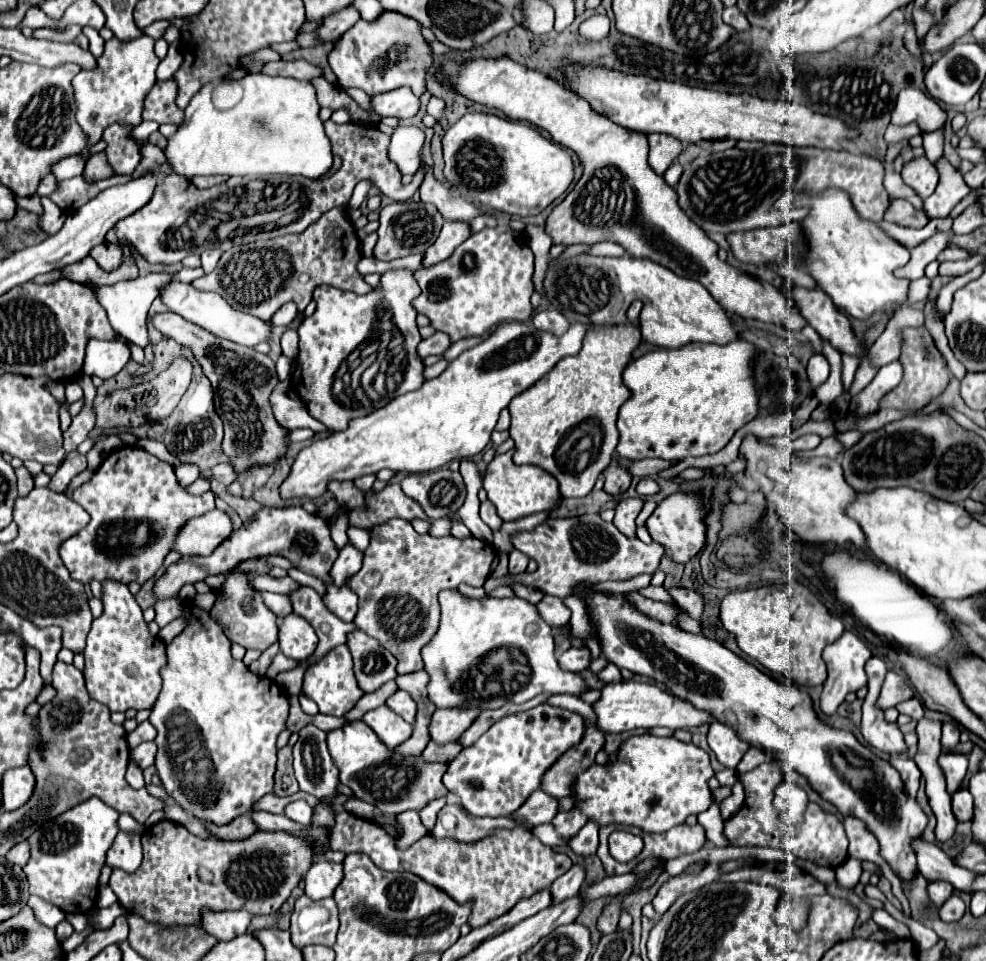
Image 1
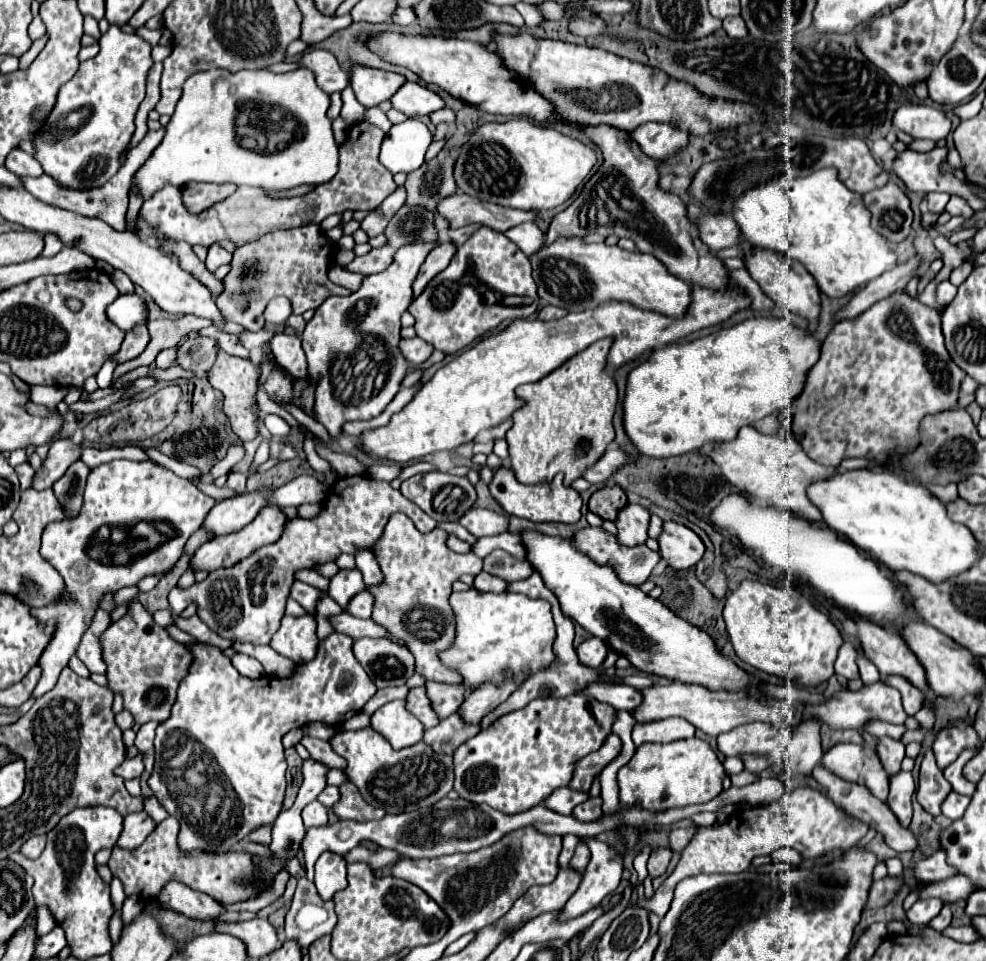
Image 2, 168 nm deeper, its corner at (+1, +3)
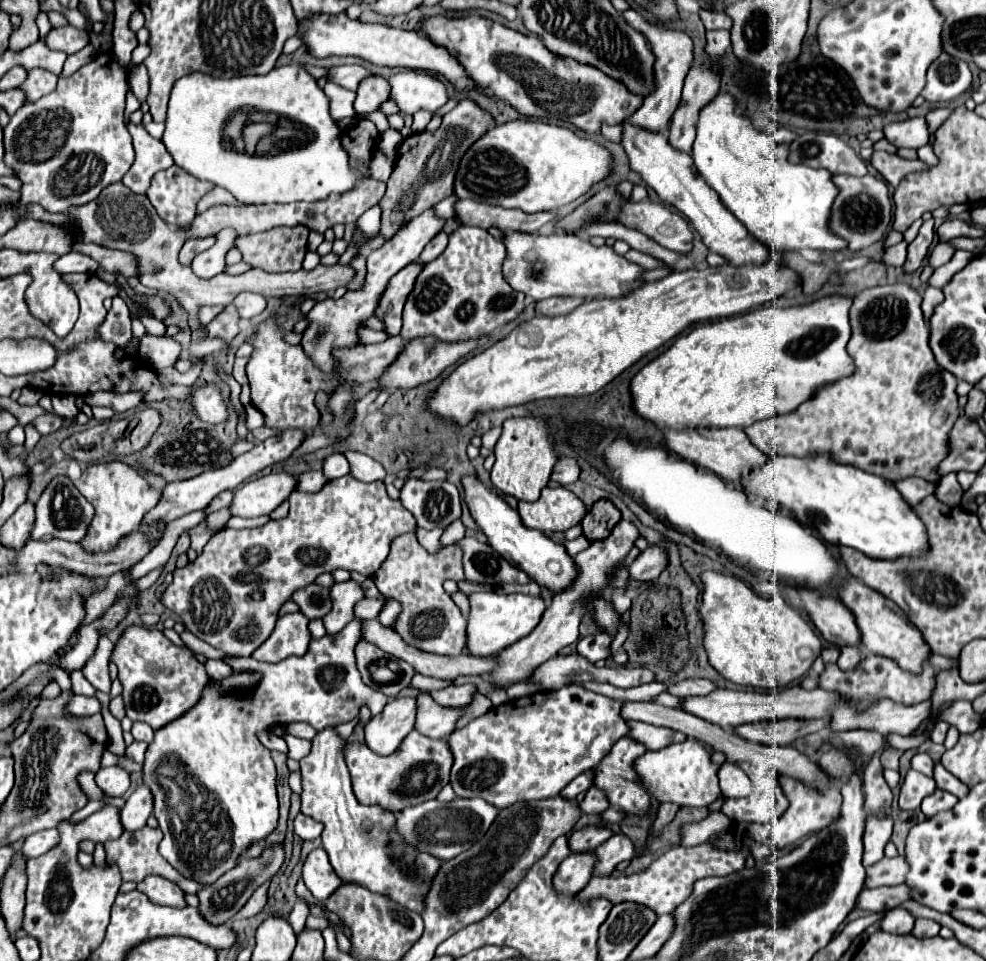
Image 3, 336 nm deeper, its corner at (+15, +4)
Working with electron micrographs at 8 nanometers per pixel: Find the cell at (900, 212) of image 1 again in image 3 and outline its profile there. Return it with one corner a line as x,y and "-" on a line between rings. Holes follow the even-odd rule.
873,175
833,177
833,179
835,185
839,187
837,201
833,203
833,233
841,233
841,237
849,241
849,249
853,251
883,241
893,219
893,207
891,207
887,185

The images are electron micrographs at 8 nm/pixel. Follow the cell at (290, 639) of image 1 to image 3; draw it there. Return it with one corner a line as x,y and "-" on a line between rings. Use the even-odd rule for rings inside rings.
289,613
277,619
277,625
269,639
253,651
253,657
259,661
281,661
285,657
301,657
307,651
311,633
307,629
309,619
303,613

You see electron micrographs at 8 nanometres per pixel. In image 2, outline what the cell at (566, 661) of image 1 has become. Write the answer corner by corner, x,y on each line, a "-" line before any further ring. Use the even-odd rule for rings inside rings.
589,638
585,640
579,648
577,648
577,654
579,654
579,660
585,664
585,666
591,666
591,668
597,668
603,664
605,656
609,652
609,644
601,638

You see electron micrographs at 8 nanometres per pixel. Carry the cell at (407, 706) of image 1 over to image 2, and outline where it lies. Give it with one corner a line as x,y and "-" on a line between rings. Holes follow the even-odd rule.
413,688
407,696
407,710
411,710
425,728
433,728
439,724
439,716
431,710
431,700
427,698
425,688

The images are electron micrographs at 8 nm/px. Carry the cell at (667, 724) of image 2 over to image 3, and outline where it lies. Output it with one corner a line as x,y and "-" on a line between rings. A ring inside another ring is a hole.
629,721
629,739
645,745
647,749
661,749
667,747
671,743
681,743
685,741
685,735
667,727
657,727
657,725
649,725
643,721

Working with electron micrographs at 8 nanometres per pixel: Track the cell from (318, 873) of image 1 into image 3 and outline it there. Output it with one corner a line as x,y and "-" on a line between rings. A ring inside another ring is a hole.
323,847
311,851
303,863
303,881
317,901
325,901
339,885
341,879
333,873

